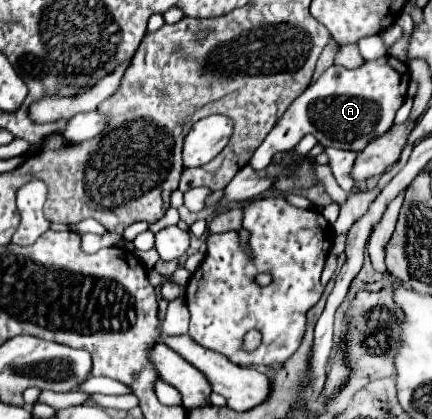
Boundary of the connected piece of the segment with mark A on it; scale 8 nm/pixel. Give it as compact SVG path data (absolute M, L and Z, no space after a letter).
M393 57L365 61L357 69L345 69L339 65L329 67L291 103L291 107L249 159L249 167L255 171L265 169L275 153L293 149L309 133L315 135L323 147L331 145L355 153L363 151L369 141L391 129L395 113L407 97L410 80L407 65Z

